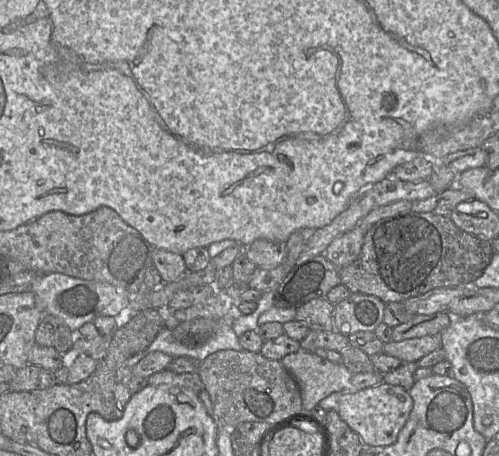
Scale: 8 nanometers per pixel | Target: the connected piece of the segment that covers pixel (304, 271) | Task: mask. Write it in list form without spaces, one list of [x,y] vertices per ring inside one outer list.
[[[323,255],[295,265],[276,291],[275,305],[282,308],[297,309],[315,298],[326,298],[329,291],[341,283],[339,270]]]

